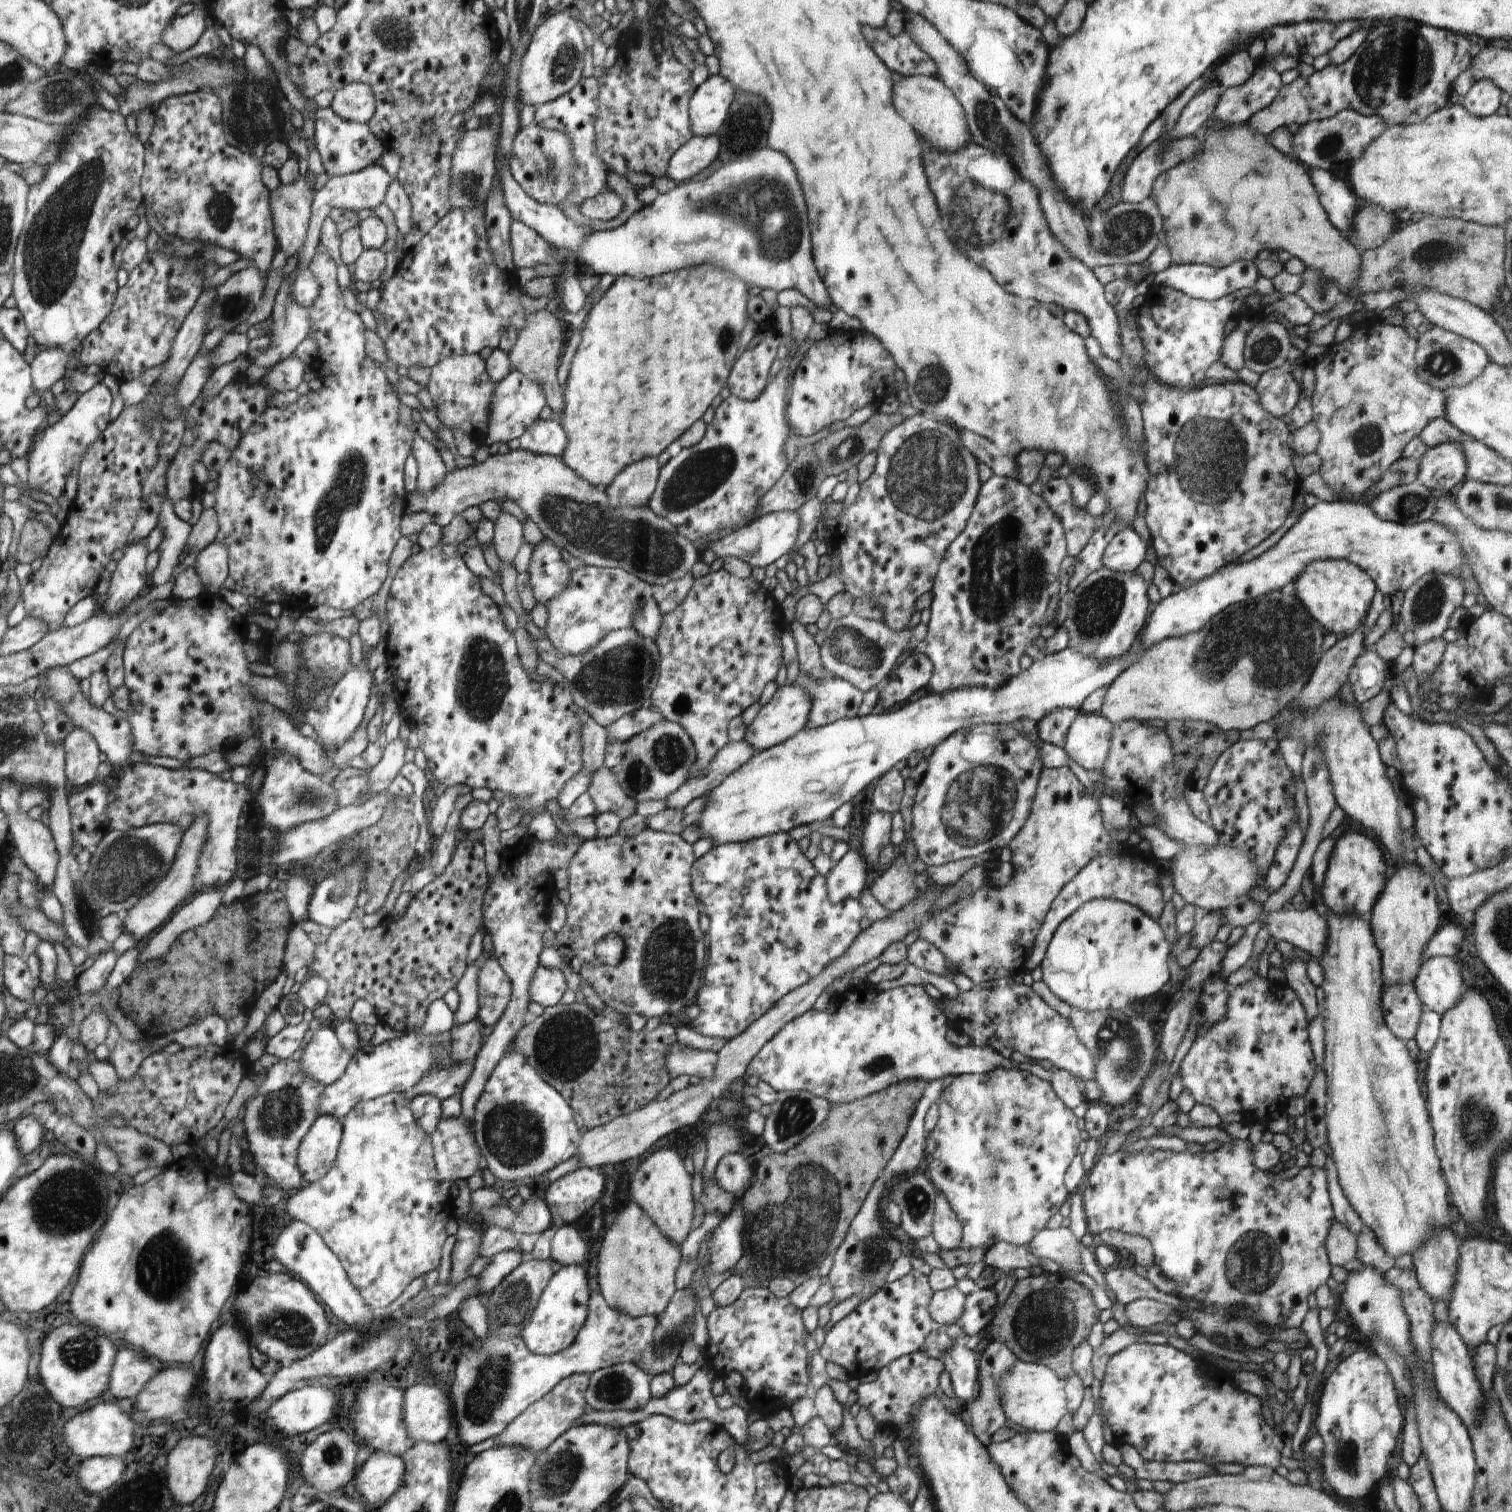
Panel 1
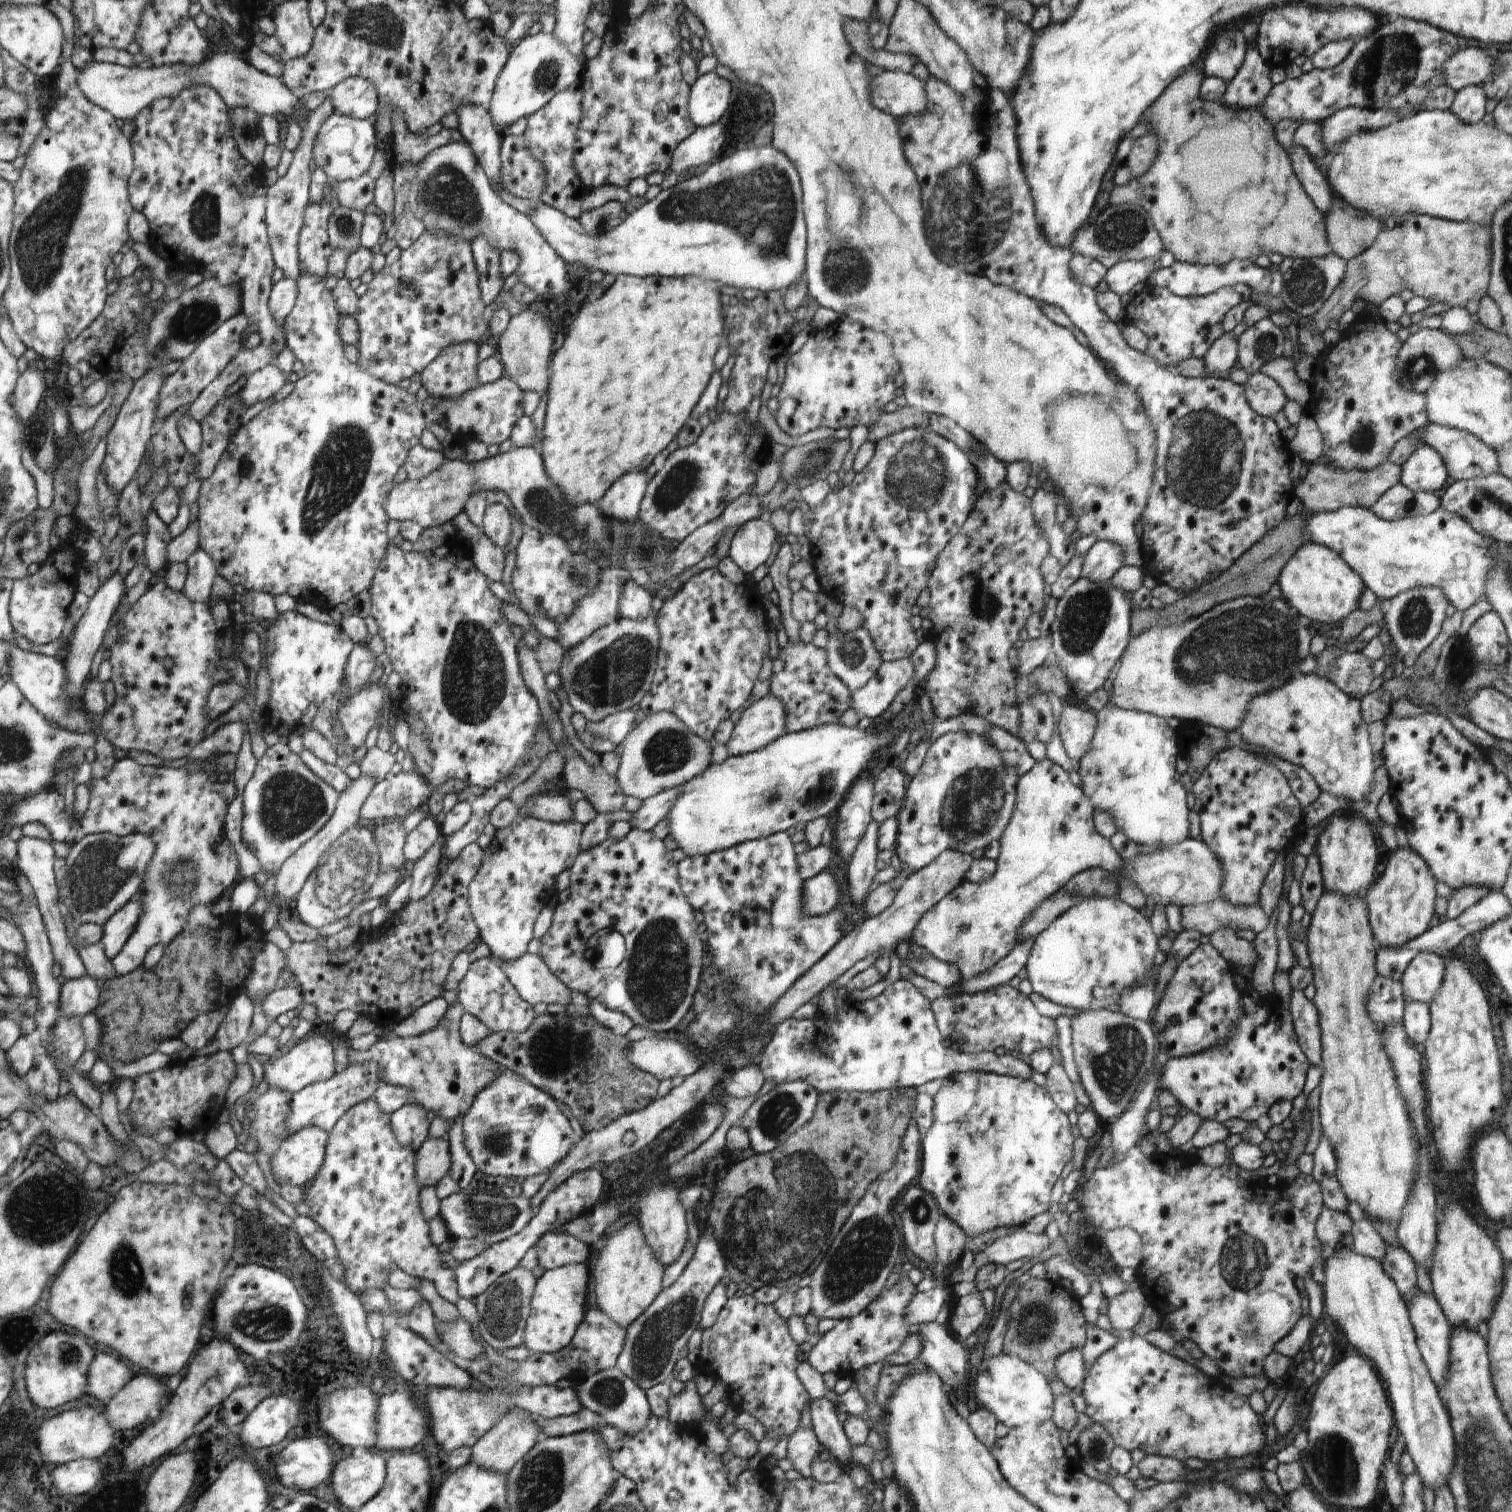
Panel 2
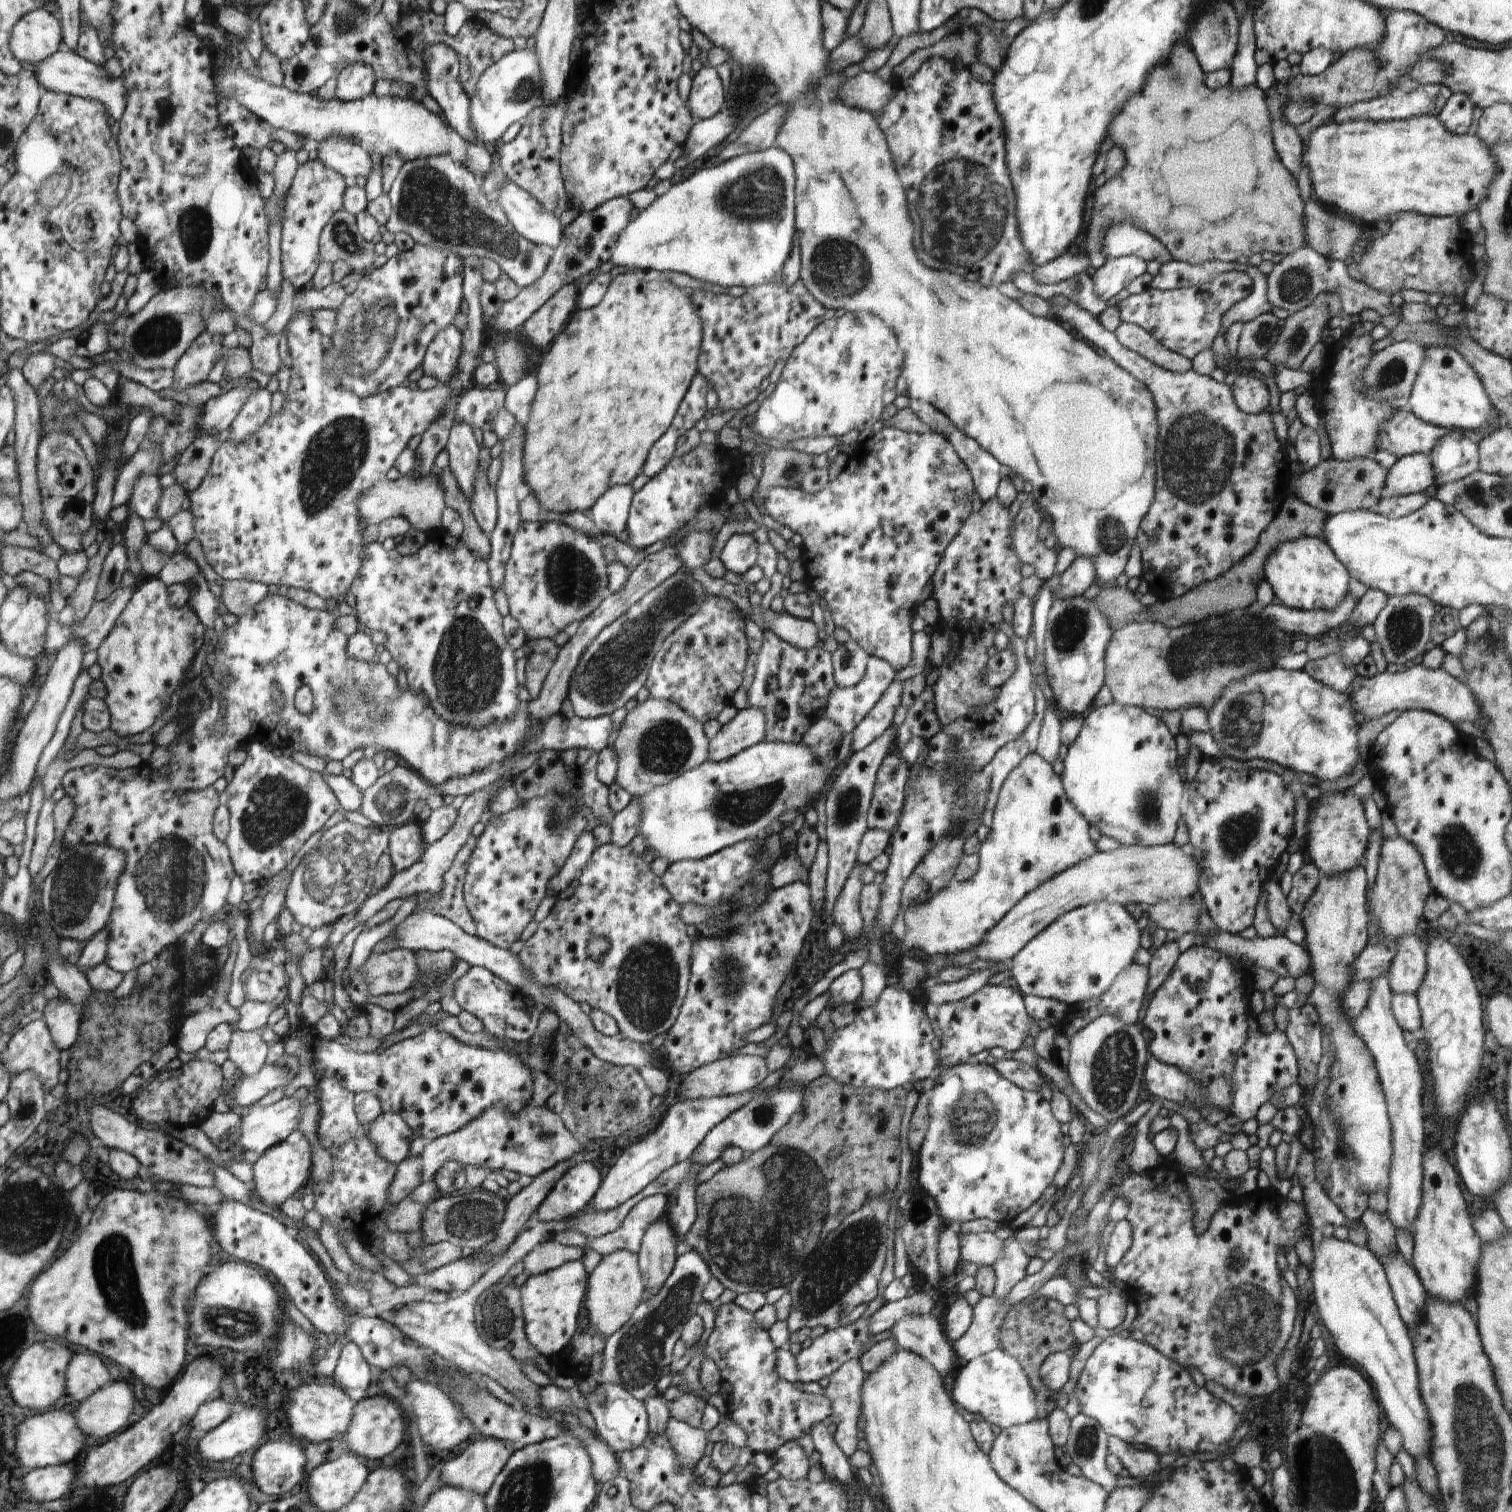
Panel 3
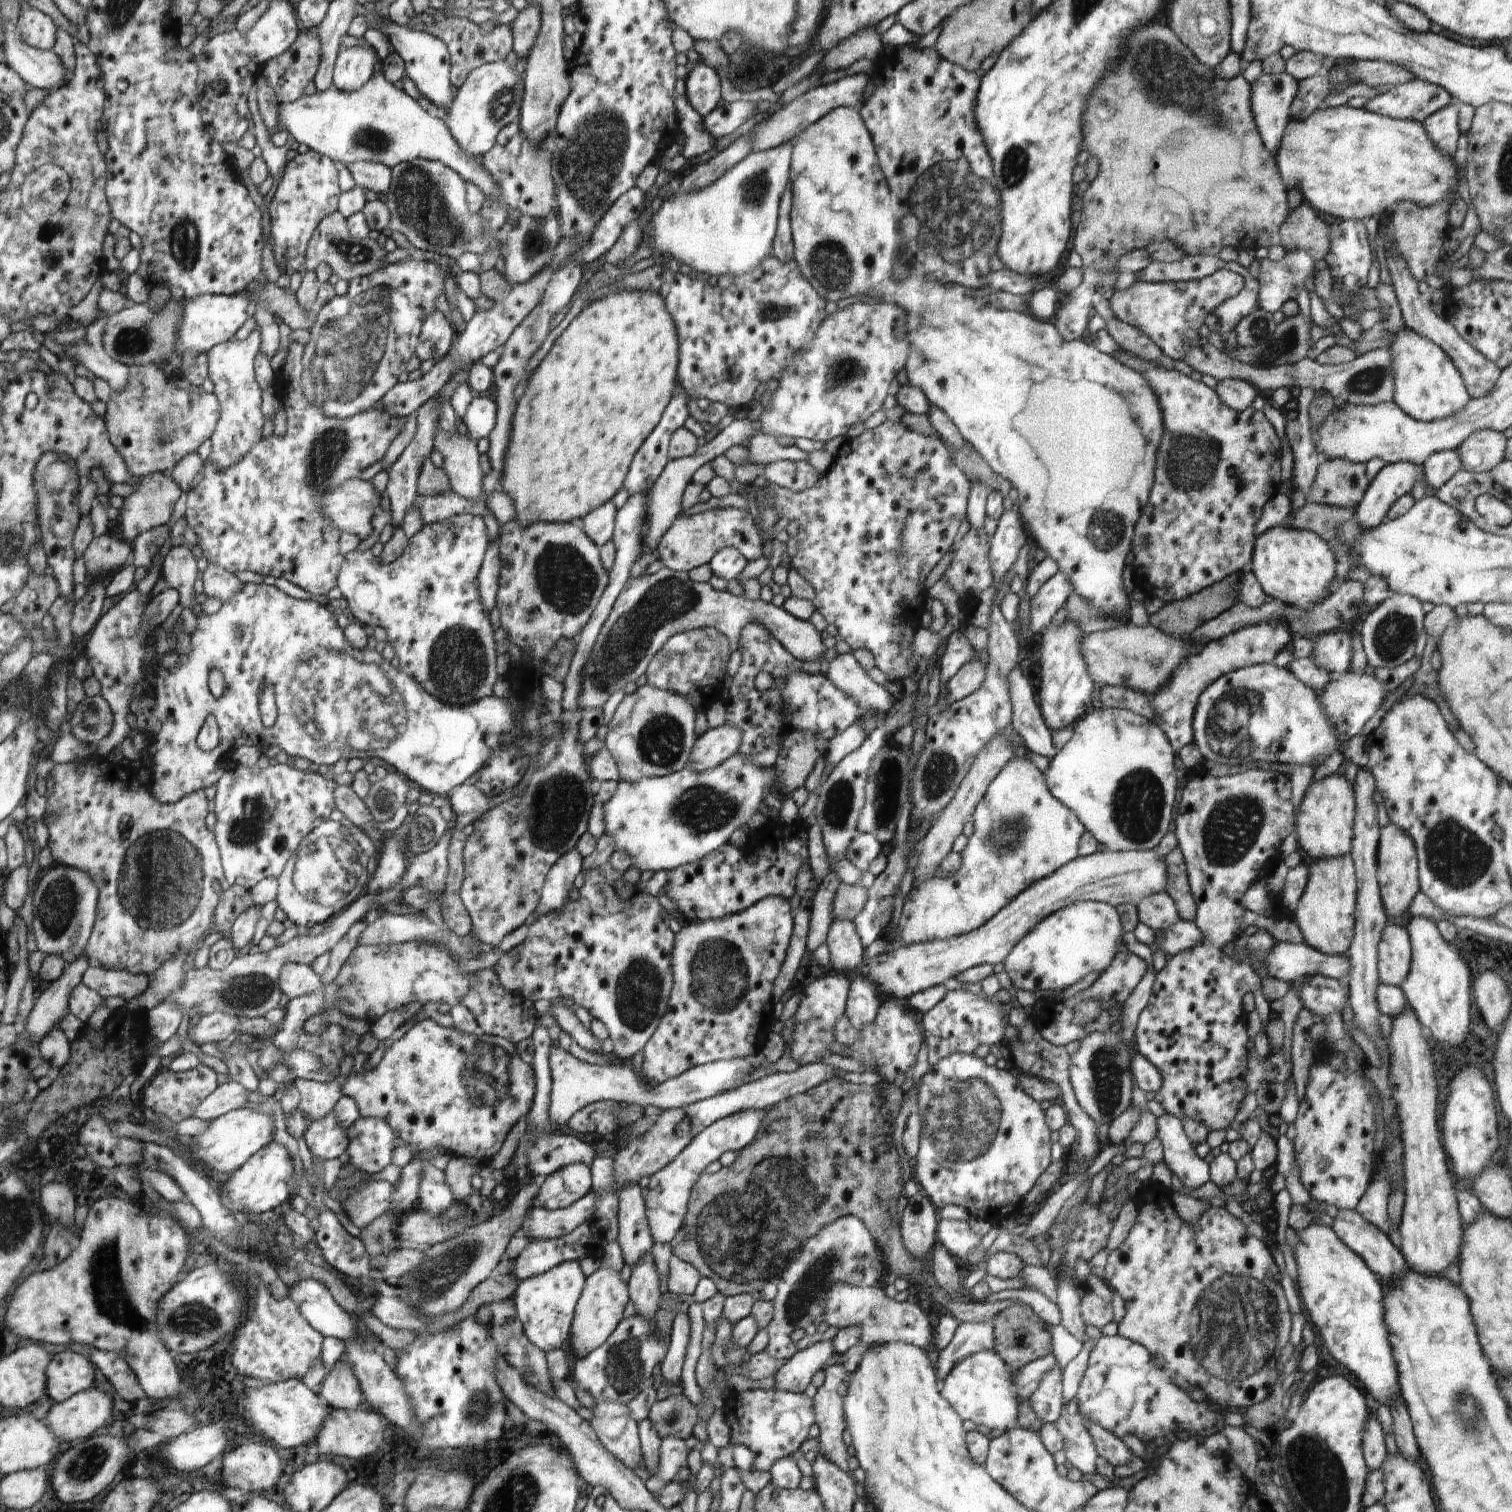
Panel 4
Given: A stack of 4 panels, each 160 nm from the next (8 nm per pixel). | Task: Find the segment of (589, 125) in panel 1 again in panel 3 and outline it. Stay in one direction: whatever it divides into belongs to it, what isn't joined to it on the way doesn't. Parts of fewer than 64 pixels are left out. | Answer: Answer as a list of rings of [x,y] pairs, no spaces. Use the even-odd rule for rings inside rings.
[[[559,100],[555,105],[540,104],[522,120],[518,136],[512,142],[502,143],[497,148],[501,168],[509,180],[529,192],[548,212],[557,217],[568,209],[570,197],[559,165],[562,146],[561,120],[566,108],[565,100]]]

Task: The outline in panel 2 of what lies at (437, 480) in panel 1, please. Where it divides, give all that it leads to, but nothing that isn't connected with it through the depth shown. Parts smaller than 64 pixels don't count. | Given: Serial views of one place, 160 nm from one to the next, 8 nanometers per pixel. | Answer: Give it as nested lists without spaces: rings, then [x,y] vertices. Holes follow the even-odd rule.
[[[420,443],[415,444],[409,451],[402,464],[410,479],[420,480],[433,470],[441,468],[446,456],[444,451],[428,450]]]

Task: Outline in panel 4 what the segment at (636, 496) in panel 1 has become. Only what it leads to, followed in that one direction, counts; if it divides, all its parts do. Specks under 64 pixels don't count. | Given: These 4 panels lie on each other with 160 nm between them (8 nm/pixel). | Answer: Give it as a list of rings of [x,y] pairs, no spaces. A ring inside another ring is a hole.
[[[611,499],[609,502],[598,506],[589,514],[586,514],[586,517],[579,521],[584,528],[584,532],[600,547],[612,540],[616,512],[618,512],[618,509],[615,506],[614,500]]]

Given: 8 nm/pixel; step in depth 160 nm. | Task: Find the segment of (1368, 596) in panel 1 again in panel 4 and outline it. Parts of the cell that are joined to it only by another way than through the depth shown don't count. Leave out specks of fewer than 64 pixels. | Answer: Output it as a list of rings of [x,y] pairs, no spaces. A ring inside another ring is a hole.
[[[1278,526],[1257,536],[1249,569],[1267,596],[1307,609],[1329,594],[1330,584],[1336,576],[1336,558],[1318,534]]]

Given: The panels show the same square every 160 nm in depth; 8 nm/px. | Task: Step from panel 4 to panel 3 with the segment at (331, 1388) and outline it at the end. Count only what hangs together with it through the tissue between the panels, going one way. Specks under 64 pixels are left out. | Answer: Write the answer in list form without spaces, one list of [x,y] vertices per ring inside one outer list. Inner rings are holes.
[[[353,1342],[343,1344],[340,1357],[332,1374],[334,1385],[338,1385],[353,1401],[366,1398],[368,1386],[375,1378],[375,1370],[362,1356],[360,1349]]]

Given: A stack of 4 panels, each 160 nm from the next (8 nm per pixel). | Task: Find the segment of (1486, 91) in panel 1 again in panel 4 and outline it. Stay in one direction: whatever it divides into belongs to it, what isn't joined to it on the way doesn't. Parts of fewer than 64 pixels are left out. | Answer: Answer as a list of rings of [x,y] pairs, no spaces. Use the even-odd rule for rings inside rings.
[[[1453,102],[1432,114],[1423,123],[1426,132],[1432,138],[1432,144],[1436,144],[1436,148],[1446,152],[1446,156],[1450,158],[1455,156],[1458,140],[1462,135],[1458,123],[1458,112],[1460,112],[1460,105]]]

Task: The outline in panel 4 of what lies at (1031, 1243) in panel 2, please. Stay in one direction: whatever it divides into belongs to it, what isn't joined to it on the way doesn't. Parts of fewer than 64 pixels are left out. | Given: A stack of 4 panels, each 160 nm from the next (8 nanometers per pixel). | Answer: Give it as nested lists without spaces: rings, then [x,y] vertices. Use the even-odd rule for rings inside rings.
[[[938,1217],[937,1242],[956,1259],[966,1259],[980,1246],[982,1236],[972,1232],[966,1220],[945,1220]]]

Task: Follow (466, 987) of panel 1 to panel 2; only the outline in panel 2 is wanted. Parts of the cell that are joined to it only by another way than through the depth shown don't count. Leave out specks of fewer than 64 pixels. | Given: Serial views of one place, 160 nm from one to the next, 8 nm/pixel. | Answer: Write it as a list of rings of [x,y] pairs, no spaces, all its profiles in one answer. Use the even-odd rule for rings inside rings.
[[[456,1000],[448,1007],[437,1027],[426,1034],[415,1037],[399,1037],[392,1034],[388,1039],[376,1042],[366,1051],[355,1050],[350,1046],[347,1048],[347,1064],[382,1065],[382,1083],[410,1089],[406,1103],[423,1107],[427,1112],[428,1122],[434,1117],[446,1119],[449,1129],[470,1110],[480,1091],[500,1075],[507,1073],[490,1058],[487,1059],[478,1050],[463,1043],[459,1022],[464,1012],[462,1005]]]

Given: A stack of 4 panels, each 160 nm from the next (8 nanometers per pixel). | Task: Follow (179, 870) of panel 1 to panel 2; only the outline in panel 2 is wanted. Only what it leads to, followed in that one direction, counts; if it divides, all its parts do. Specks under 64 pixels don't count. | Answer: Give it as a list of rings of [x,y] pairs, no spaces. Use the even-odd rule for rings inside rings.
[[[131,899],[122,910],[115,912],[108,922],[103,924],[100,945],[109,959],[113,959],[122,950],[135,929],[141,912],[141,901]]]

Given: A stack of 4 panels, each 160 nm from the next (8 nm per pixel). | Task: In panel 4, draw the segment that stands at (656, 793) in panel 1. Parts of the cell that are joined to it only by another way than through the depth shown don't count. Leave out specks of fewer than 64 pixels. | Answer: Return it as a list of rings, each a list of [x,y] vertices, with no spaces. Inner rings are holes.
[[[650,684],[625,695],[608,724],[604,744],[618,768],[618,781],[634,784],[650,777],[672,775],[691,762],[699,740],[694,705],[679,693],[666,692]]]

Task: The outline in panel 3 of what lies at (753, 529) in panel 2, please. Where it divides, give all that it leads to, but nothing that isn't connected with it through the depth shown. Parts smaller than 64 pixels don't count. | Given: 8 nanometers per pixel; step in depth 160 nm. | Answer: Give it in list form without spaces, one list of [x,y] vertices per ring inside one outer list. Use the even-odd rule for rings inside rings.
[[[752,534],[732,535],[726,541],[719,559],[726,570],[742,576],[755,565],[757,544]]]

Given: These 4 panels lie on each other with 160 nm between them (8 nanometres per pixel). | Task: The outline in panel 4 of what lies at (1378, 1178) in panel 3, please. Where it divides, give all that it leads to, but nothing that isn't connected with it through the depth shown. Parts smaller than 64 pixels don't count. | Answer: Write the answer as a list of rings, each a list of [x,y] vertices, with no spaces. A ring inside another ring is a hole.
[[[1344,854],[1344,856],[1336,856],[1330,860],[1316,860],[1310,864],[1309,868],[1308,884],[1295,911],[1296,923],[1302,932],[1305,943],[1311,948],[1328,955],[1344,955],[1352,944],[1354,924],[1356,924],[1354,912],[1356,912],[1358,884],[1352,858],[1349,854]]]

